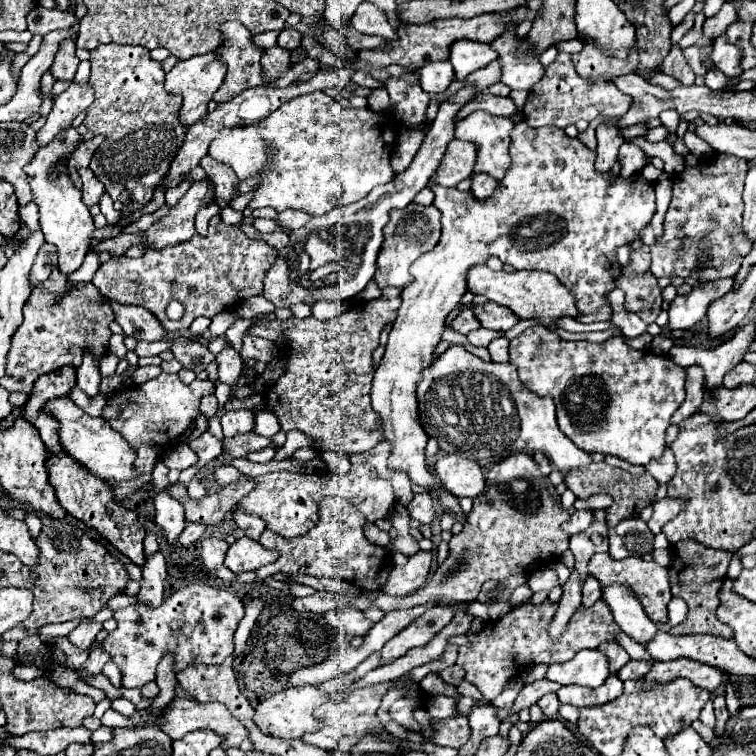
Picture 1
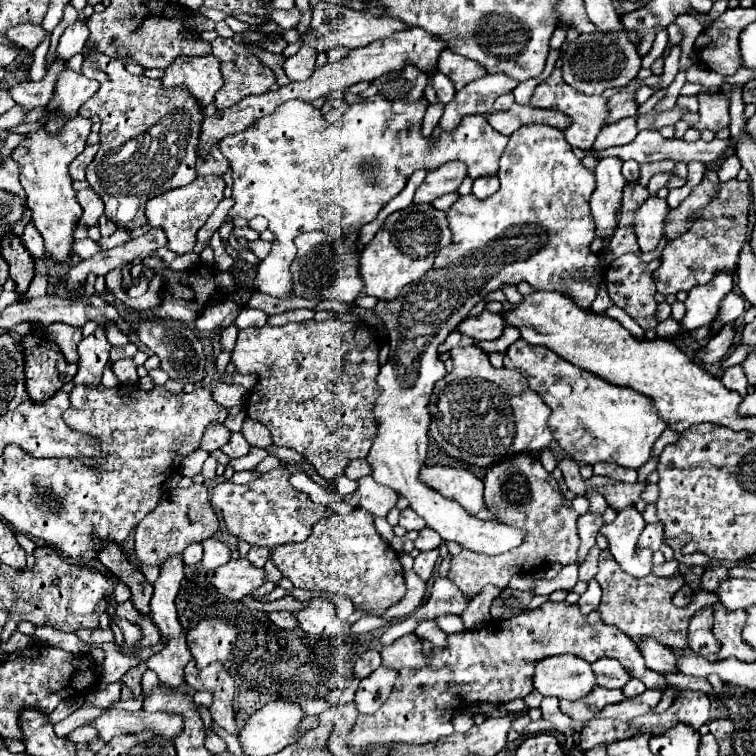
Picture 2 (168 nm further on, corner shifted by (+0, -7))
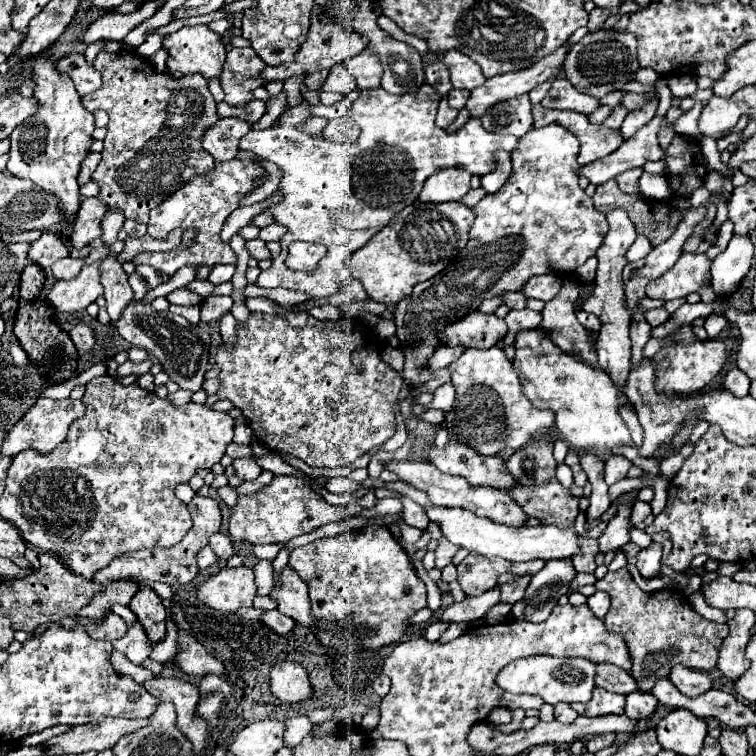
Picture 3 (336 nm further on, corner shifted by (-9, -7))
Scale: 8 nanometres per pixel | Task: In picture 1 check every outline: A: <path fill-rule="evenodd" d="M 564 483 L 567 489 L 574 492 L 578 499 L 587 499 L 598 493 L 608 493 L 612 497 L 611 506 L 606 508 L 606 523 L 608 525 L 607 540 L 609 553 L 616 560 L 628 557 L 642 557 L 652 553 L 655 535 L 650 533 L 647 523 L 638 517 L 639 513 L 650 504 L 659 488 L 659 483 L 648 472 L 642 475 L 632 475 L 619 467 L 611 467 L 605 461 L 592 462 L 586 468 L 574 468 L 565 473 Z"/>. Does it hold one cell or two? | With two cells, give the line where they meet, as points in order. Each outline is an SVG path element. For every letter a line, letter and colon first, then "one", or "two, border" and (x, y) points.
A: two, border (637, 516), (627, 515), (614, 526), (608, 528)

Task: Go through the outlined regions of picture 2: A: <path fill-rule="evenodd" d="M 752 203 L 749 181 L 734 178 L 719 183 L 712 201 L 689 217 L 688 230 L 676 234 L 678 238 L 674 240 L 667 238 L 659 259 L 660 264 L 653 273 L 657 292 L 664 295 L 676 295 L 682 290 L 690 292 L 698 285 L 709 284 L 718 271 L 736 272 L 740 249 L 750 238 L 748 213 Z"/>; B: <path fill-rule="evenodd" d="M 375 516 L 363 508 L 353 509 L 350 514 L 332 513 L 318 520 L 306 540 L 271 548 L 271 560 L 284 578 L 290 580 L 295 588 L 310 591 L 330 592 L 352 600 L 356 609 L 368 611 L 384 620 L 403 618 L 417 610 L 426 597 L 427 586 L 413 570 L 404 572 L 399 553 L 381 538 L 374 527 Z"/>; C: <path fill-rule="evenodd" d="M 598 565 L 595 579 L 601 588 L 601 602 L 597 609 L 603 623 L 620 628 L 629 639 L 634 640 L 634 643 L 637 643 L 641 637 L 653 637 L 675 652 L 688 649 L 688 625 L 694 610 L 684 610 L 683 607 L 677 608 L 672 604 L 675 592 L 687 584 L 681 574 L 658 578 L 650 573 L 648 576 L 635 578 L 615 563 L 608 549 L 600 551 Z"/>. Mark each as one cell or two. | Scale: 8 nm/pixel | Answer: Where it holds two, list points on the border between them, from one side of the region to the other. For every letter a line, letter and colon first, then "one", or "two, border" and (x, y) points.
A: one
B: two, border (405, 572), (403, 574), (405, 594), (381, 615)
C: one

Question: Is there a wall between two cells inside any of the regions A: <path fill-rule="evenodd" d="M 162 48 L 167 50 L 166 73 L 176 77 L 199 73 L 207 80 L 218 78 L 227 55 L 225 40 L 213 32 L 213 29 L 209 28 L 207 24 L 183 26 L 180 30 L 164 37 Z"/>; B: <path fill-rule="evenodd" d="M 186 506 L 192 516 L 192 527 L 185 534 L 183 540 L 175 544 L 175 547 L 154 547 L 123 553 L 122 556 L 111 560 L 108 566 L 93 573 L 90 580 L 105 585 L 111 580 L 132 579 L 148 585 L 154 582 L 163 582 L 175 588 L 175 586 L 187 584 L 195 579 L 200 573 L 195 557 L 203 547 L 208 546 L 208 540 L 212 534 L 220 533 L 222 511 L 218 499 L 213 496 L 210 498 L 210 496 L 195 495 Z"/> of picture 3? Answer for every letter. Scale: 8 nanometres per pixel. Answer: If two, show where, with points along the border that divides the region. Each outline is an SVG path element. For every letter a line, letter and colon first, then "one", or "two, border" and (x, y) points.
A: one
B: one

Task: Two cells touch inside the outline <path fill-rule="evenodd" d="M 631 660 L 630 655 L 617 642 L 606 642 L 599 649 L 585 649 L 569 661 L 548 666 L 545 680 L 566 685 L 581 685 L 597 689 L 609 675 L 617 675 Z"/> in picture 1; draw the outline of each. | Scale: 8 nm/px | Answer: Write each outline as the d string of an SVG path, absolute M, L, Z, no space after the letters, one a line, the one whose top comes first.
M606 642L599 650L608 660L609 675L617 675L620 669L631 660L630 655L617 642Z
M585 649L569 661L548 666L545 680L566 685L597 689L609 676L608 660L599 649Z

